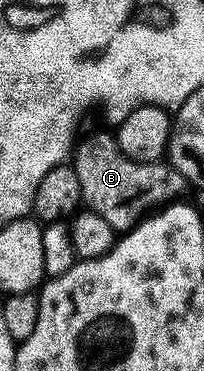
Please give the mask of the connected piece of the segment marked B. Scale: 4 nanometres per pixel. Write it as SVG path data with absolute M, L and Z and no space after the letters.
M95 130L92 134L81 138L78 139L73 150L73 165L77 172L77 180L81 184L82 205L88 210L95 210L97 216L101 216L101 220L107 221L115 231L126 232L130 230L152 208L170 203L182 195L179 193L182 192L183 186L185 187L185 180L181 176L181 172L177 172L174 166L166 161L135 162L121 152L118 137L112 131L110 134L107 130Z

